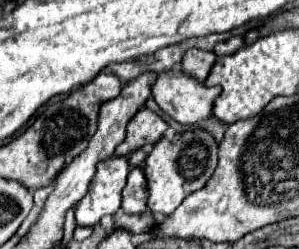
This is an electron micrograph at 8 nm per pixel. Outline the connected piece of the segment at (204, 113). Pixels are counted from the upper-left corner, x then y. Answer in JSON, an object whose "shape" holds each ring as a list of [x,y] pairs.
{"shape":[[[162,71],[152,83],[152,97],[158,107],[182,125],[196,125],[212,117],[212,101],[220,87],[206,87],[182,71]]]}

